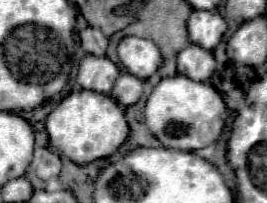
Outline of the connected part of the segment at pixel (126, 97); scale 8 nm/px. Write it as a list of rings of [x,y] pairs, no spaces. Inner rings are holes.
[[[122,72],[110,92],[110,96],[114,100],[118,100],[124,108],[126,106],[132,106],[134,102],[138,102],[138,98],[142,96],[142,80],[136,78],[134,74],[128,74],[128,72]]]

